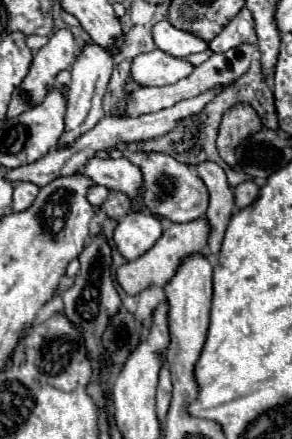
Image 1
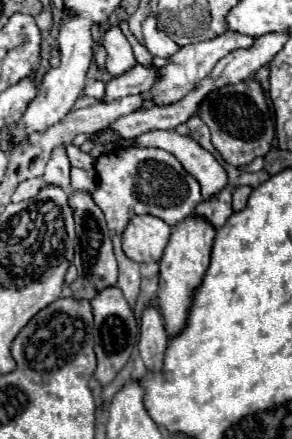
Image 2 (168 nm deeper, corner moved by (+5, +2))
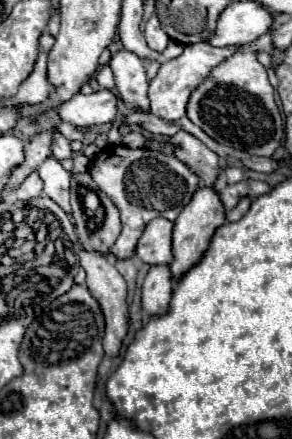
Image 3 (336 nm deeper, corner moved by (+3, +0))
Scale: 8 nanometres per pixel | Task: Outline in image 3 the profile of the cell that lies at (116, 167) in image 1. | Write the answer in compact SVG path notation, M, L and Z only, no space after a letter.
M62 133L54 135L54 143L52 143L52 155L54 155L58 161L62 161L62 159L70 159L70 157L72 157L70 143L68 143L68 139L66 139Z

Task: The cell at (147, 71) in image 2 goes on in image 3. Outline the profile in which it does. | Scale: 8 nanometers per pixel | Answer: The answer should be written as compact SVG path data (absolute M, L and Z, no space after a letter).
M108 89L90 95L76 93L72 99L58 105L58 115L76 127L92 127L110 123L116 115L116 97Z

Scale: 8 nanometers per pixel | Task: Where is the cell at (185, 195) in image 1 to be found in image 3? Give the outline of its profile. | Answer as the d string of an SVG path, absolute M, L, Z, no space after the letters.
M108 145L90 165L90 175L98 187L116 203L122 213L122 233L110 247L108 255L116 259L128 259L134 255L136 243L148 221L166 217L176 221L180 211L188 205L194 191L200 187L200 177L176 157L166 157L150 149L130 149L126 145Z

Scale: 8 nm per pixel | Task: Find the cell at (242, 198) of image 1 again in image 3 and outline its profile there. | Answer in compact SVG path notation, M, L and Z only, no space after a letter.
M244 197L234 209L230 209L230 211L226 213L226 219L228 219L228 221L240 221L240 219L244 217L244 213L248 211L248 207L250 207L250 199Z

